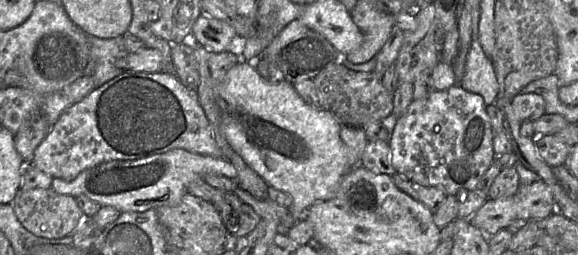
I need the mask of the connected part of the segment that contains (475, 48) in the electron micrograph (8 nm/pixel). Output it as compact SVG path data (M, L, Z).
M479 21L472 26L472 41L467 54L465 74L459 84L463 89L482 96L486 106L498 99L499 84L491 59L479 41Z

